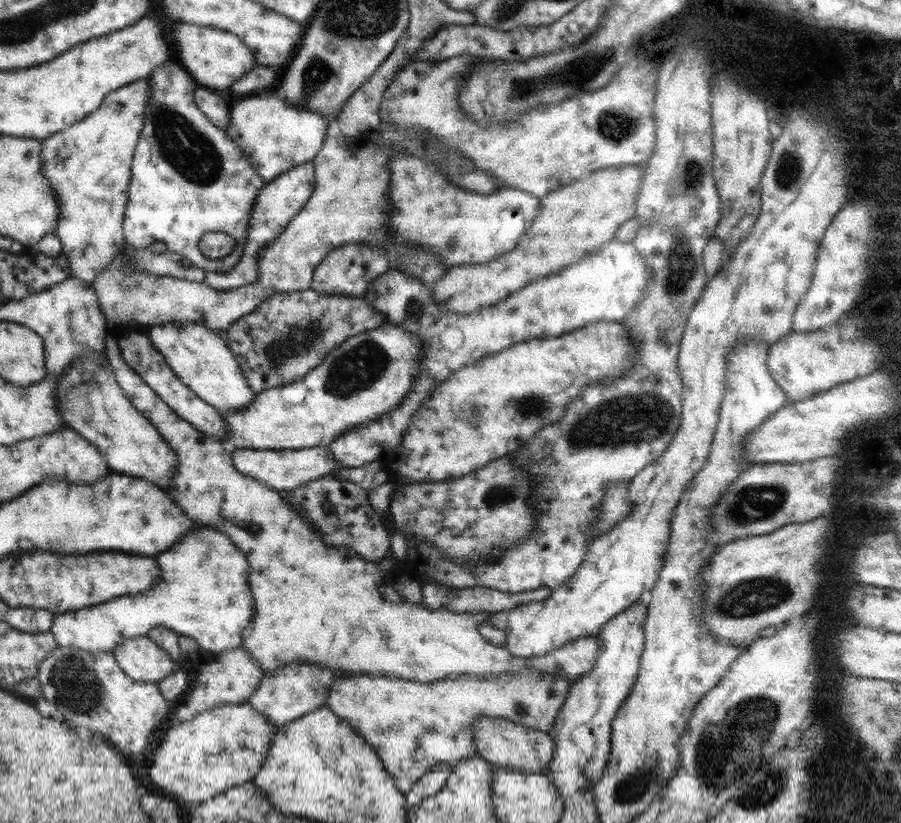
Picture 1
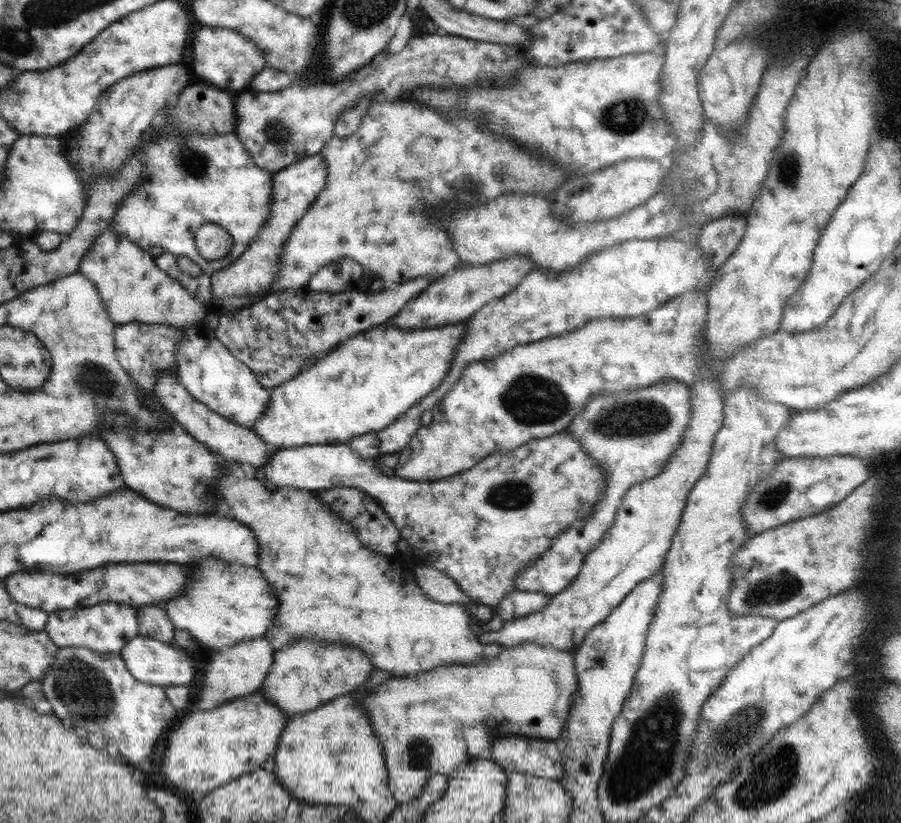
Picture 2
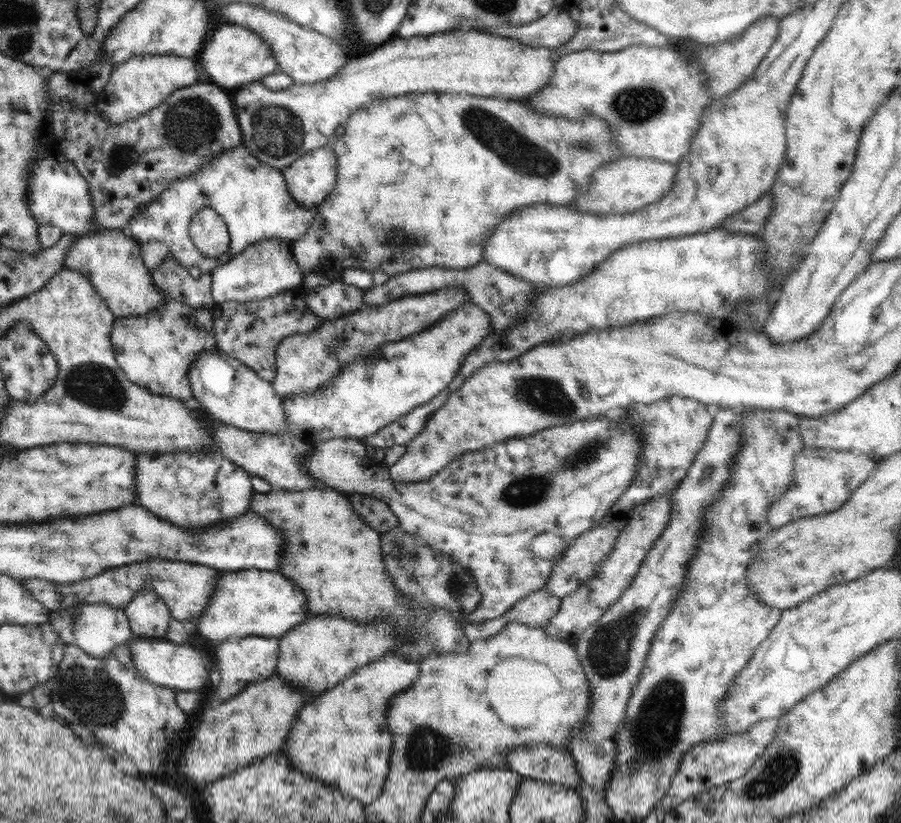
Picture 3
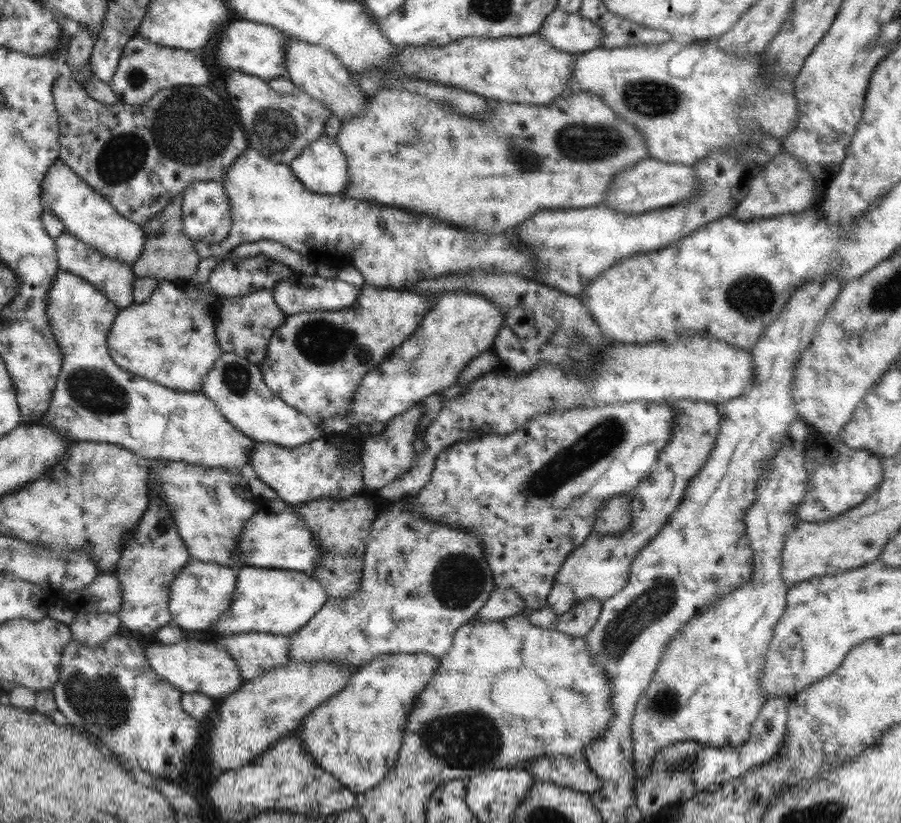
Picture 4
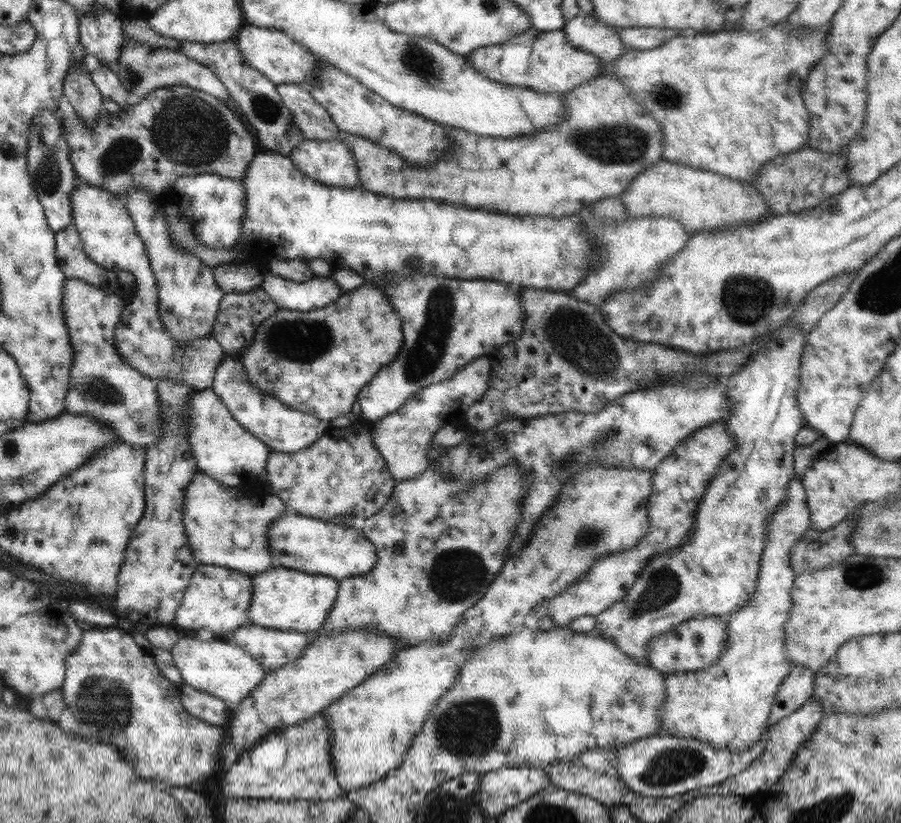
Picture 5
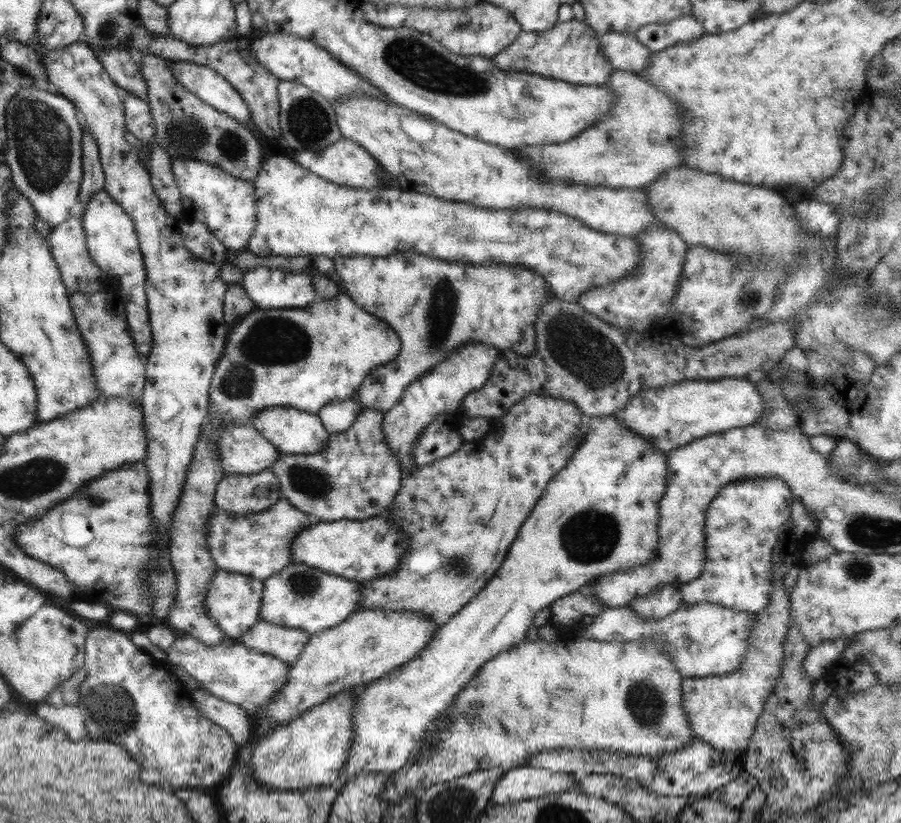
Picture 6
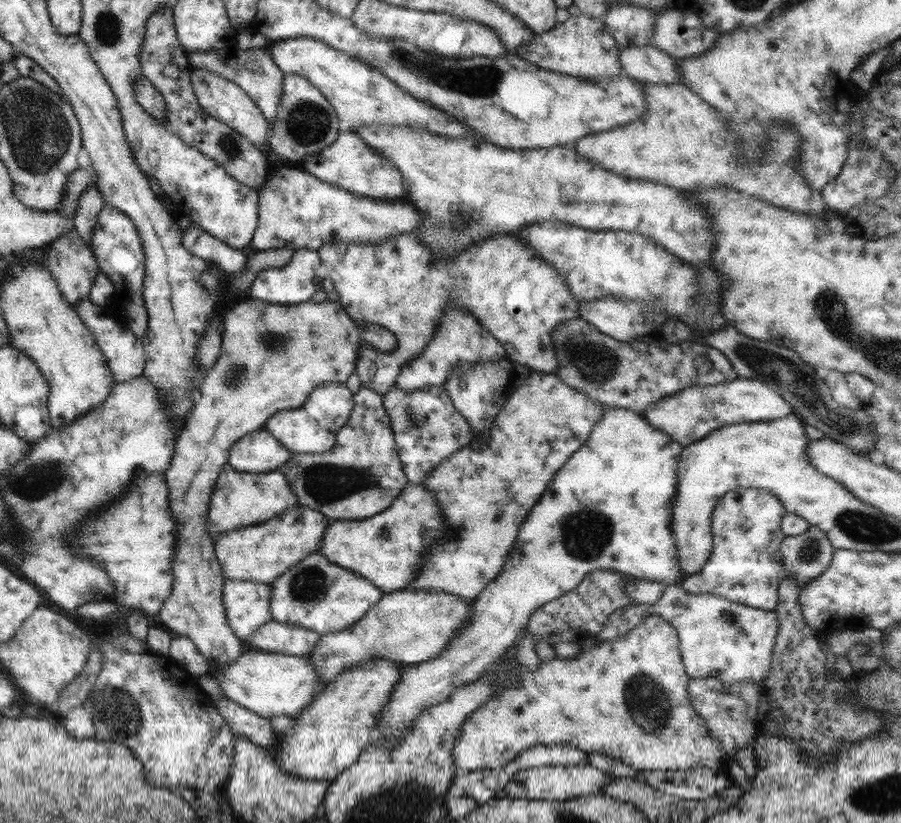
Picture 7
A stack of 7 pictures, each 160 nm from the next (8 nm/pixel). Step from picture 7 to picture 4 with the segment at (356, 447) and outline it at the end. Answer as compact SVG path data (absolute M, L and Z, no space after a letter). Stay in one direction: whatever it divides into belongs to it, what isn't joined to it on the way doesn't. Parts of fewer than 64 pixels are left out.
M325 435L290 448L270 442L252 441L248 464L255 471L257 478L274 490L277 498L288 506L298 506L322 496L335 499L366 494L360 462L353 461L346 467L340 465L340 450L344 440L345 436Z

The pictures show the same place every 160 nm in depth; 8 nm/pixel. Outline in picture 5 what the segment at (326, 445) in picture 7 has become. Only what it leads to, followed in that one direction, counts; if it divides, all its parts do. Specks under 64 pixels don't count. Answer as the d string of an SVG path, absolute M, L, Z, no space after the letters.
M223 356L214 372L211 390L221 399L231 416L249 434L258 438L270 450L294 453L304 449L330 430L329 421L322 421L314 415L293 410L285 403L259 392L246 380L246 372L236 356Z

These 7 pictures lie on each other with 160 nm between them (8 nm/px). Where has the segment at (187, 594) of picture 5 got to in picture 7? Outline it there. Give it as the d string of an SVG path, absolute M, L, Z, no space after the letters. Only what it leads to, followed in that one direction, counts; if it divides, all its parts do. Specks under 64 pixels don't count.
M223 578L221 600L229 628L238 639L249 639L259 626L270 621L269 585Z

